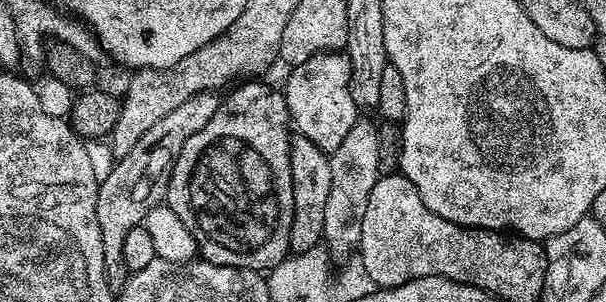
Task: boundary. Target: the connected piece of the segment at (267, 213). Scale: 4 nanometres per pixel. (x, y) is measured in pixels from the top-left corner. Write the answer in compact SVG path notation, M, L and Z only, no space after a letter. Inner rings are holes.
M253 78L237 86L242 88L234 87L228 93L230 96L222 99L219 110L215 110L215 118L211 118L199 134L187 138L187 146L183 146L169 174L167 203L195 238L202 261L264 273L290 255L293 187L289 161L291 121L285 93L280 87L272 88L259 81Z

